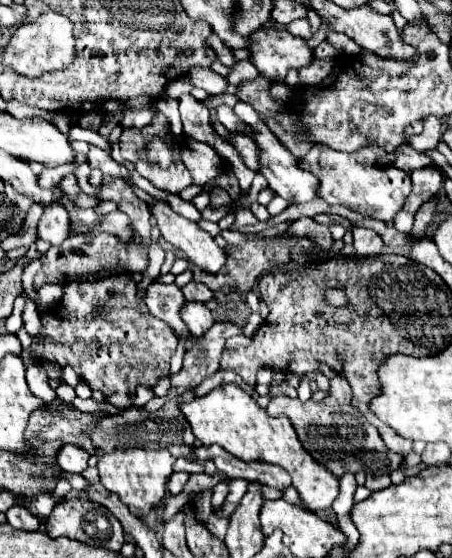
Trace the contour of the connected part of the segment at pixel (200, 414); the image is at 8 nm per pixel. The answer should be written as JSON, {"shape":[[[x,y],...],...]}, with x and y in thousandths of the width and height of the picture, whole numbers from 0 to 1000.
{"shape":[[[522,688],[482,692],[469,703],[460,703],[447,713],[429,713],[425,720],[412,720],[398,728],[403,742],[425,763],[425,778],[451,796],[469,799],[482,796],[513,817],[531,821],[535,828],[584,828],[584,832],[611,832],[628,839],[642,857],[646,871],[659,878],[668,903],[677,914],[721,914],[735,907],[735,900],[748,889],[748,857],[712,832],[704,832],[664,796],[655,771],[646,767],[642,753],[633,746],[602,749],[593,746],[566,717],[544,706]]]}

